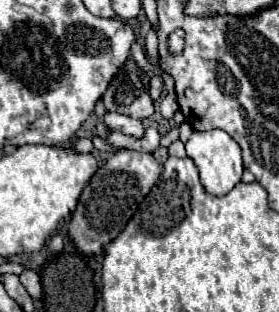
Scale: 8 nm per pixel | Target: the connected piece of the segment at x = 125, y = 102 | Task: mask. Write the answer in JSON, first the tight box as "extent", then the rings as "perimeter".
{"extent":[101,57,153,119],"perimeter":[[[131,57],[119,69],[101,99],[107,111],[117,111],[135,119],[147,119],[153,115],[153,101],[149,97],[149,77]]]}

